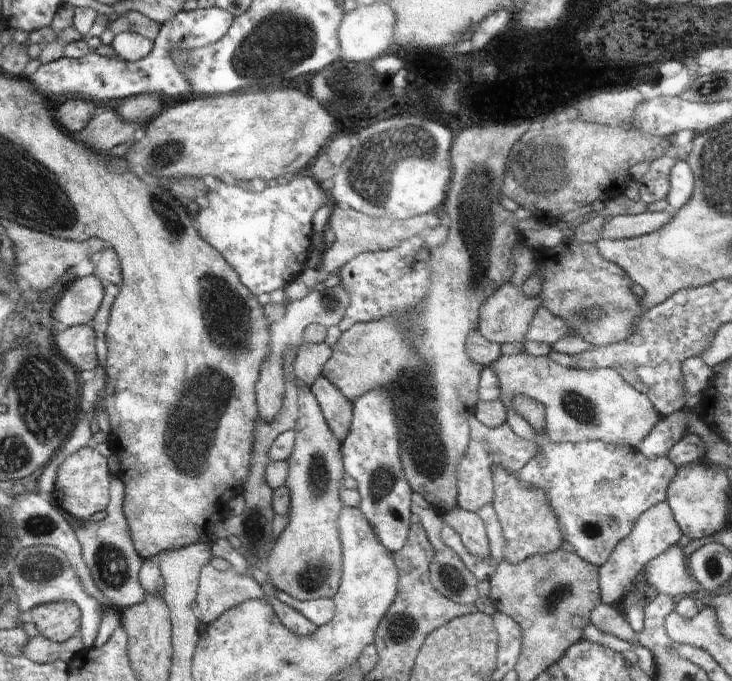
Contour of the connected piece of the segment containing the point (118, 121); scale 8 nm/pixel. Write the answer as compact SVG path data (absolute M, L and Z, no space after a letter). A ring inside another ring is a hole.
M99 104L90 126L78 133L76 138L88 142L88 146L94 150L108 152L119 144L134 139L136 130L141 127L136 122L124 122L120 112L115 109L115 104Z

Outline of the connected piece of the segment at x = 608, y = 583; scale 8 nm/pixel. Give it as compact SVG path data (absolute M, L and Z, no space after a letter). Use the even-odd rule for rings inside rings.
M664 500L647 508L638 518L638 522L634 524L632 532L624 540L620 540L620 544L611 554L611 558L599 566L602 602L607 605L620 605L625 597L624 594L630 590L632 582L635 582L635 579L644 570L645 565L659 557L660 554L666 553L668 549L676 545L682 536L682 528L675 518L670 503Z

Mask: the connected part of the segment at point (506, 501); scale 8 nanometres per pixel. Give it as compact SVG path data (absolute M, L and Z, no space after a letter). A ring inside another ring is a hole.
M500 466L494 471L495 500L493 507L502 526L504 538L506 538L506 549L504 558L506 561L518 564L524 562L528 557L535 554L554 553L560 550L564 540L563 528L560 527L559 519L548 502L548 494L544 490L524 486L520 482L518 472L506 470Z

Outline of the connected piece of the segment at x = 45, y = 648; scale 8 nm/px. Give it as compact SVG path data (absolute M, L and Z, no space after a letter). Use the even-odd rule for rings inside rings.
M80 633L74 638L71 638L66 642L54 642L50 638L44 636L30 637L30 642L26 646L26 657L30 657L34 662L38 664L66 662L79 656L79 653L84 652L86 646L86 640Z

